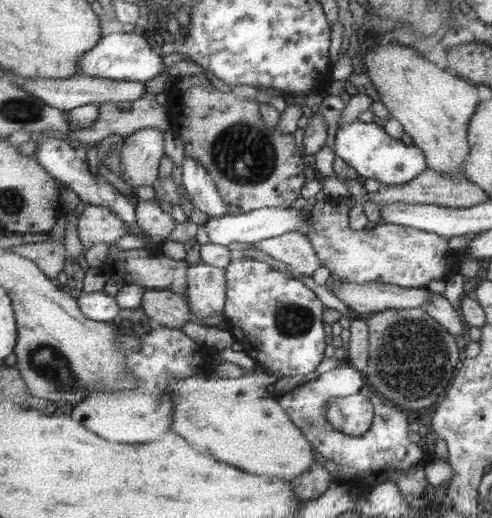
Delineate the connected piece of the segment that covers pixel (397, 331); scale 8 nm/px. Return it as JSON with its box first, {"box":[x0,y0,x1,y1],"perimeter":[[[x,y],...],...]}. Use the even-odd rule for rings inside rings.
{"box":[365,309,459,414],"perimeter":[[[387,309],[366,317],[369,332],[369,363],[365,376],[376,391],[390,397],[391,401],[414,414],[431,405],[456,376],[455,365],[459,363],[459,347],[447,329],[430,316],[424,309]]]}

